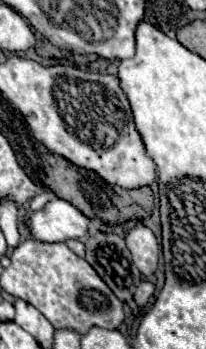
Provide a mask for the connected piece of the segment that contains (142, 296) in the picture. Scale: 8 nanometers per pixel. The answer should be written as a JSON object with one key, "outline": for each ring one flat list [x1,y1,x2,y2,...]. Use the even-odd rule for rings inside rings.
{"outline":[[144,279,138,287,136,287,136,291,134,291,134,301,138,303,138,305,146,305,148,303,148,299,152,297,152,293,154,293,154,289,156,289,156,285,152,283,152,281,148,281,148,279]]}

